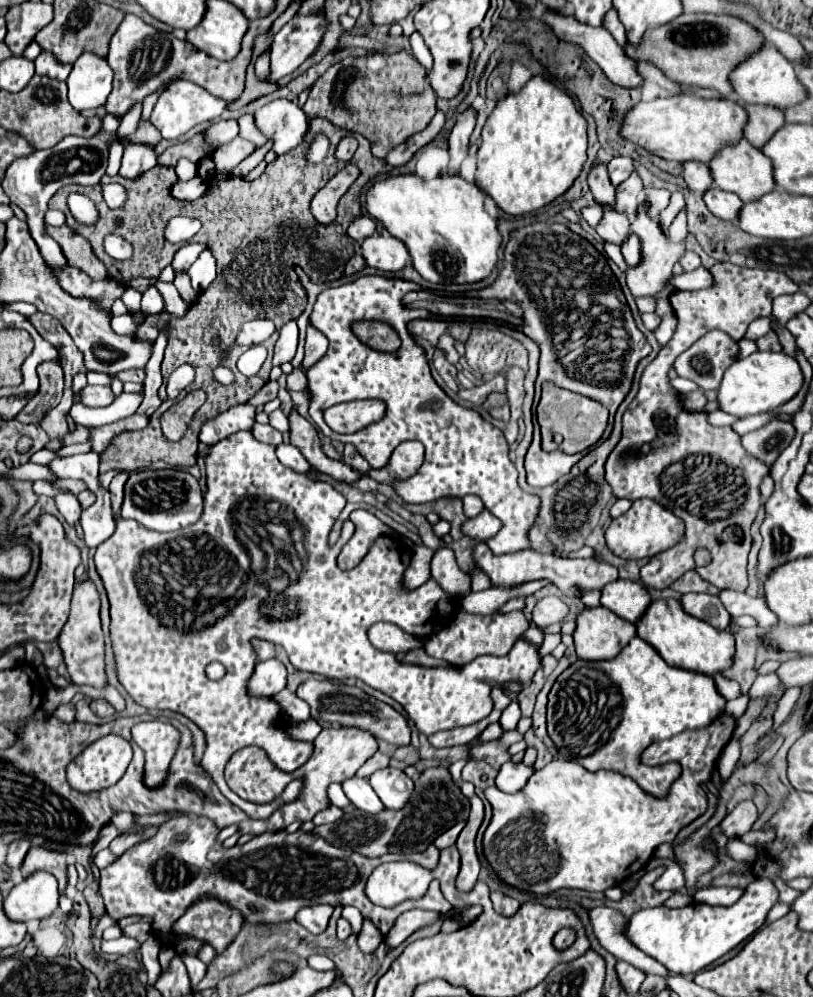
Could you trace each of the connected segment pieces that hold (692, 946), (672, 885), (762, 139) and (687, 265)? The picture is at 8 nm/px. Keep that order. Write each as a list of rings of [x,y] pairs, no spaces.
[[[759,878],[749,884],[743,896],[731,906],[709,906],[695,902],[677,910],[669,910],[665,906],[639,910],[627,920],[625,934],[631,944],[661,962],[671,974],[695,974],[755,934],[763,926],[765,916],[775,902],[777,890],[773,882]]]
[[[665,862],[667,870],[665,874],[653,884],[655,890],[679,890],[685,888],[685,876],[683,870],[679,866],[675,866],[675,862]]]
[[[745,104],[749,122],[745,126],[745,138],[755,146],[763,148],[763,144],[785,124],[785,116],[781,110],[771,106],[759,106],[759,104]]]
[[[685,252],[683,256],[681,256],[681,260],[679,260],[679,264],[687,270],[687,272],[691,272],[691,270],[695,270],[695,268],[699,268],[699,264],[701,264],[701,260],[699,260],[699,256],[695,254],[695,252]]]

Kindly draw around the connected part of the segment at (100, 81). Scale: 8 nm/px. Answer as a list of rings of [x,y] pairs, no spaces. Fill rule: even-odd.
[[[83,52],[67,78],[69,102],[75,110],[91,110],[103,106],[111,92],[113,70],[107,60],[93,52]]]

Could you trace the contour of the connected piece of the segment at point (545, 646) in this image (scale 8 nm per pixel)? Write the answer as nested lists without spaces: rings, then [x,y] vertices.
[[[560,632],[556,634],[545,634],[544,641],[539,650],[539,654],[541,654],[541,657],[552,653],[557,645],[561,643],[561,638],[562,634]]]

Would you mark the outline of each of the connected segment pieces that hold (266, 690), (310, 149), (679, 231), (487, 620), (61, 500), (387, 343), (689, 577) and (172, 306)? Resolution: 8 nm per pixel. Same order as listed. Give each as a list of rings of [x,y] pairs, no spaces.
[[[265,660],[265,662],[257,662],[255,672],[249,680],[249,694],[253,696],[275,696],[277,692],[281,692],[287,684],[287,670],[285,666],[277,660]]]
[[[315,134],[305,150],[305,160],[309,164],[319,164],[325,158],[327,150],[329,150],[329,138],[325,134]]]
[[[685,208],[675,216],[675,220],[669,226],[669,238],[671,240],[683,240],[687,236],[687,214]]]
[[[519,610],[507,612],[507,614],[497,612],[497,614],[491,614],[491,616],[457,614],[447,628],[443,628],[441,632],[425,638],[423,646],[425,646],[427,654],[431,654],[433,658],[443,658],[445,662],[449,662],[453,666],[461,666],[461,664],[467,664],[467,662],[475,660],[477,656],[483,656],[483,654],[505,656],[511,650],[511,646],[515,644],[515,640],[527,628],[529,628],[529,622],[523,616],[523,612],[519,612]]]
[[[63,492],[63,494],[53,496],[53,500],[55,500],[55,506],[57,506],[57,510],[61,512],[61,516],[63,516],[69,524],[77,526],[77,524],[79,524],[79,516],[81,516],[81,504],[79,504],[77,496],[71,494],[71,492]]]
[[[355,322],[353,324],[355,336],[375,350],[397,350],[399,336],[393,332],[391,326],[381,322]]]
[[[691,570],[691,572],[683,574],[679,580],[675,580],[671,584],[671,590],[677,590],[681,594],[687,594],[687,592],[707,592],[707,594],[715,594],[715,596],[719,594],[719,590],[713,584],[701,580],[701,576],[695,570]]]
[[[157,280],[155,288],[159,290],[159,294],[161,294],[161,296],[163,296],[163,300],[165,300],[165,312],[173,314],[175,318],[179,318],[179,316],[187,314],[189,304],[187,304],[187,302],[183,302],[183,298],[179,296],[179,292],[177,292],[177,288],[175,288],[173,284],[167,284],[167,282]]]

